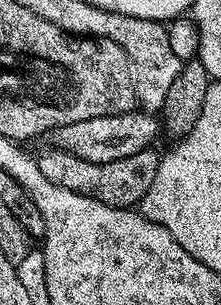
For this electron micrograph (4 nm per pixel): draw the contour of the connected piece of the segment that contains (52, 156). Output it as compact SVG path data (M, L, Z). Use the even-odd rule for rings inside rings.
M47 147L43 156L37 157L38 169L48 182L56 186L64 186L64 190L76 190L76 194L84 194L88 198L96 198L113 208L134 208L141 205L144 194L148 194L148 186L152 186L152 178L156 178L156 170L160 159L153 147L140 150L140 154L132 154L132 158L120 158L116 162L84 162L84 158L76 158L76 154L68 154L63 148Z

